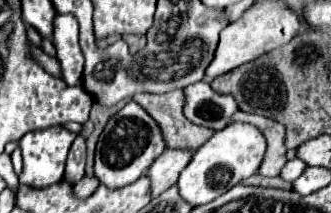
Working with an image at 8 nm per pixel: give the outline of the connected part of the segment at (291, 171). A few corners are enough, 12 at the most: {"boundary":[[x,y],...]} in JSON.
{"boundary":[[301,159],[289,161],[281,177],[295,181],[307,169]]}

